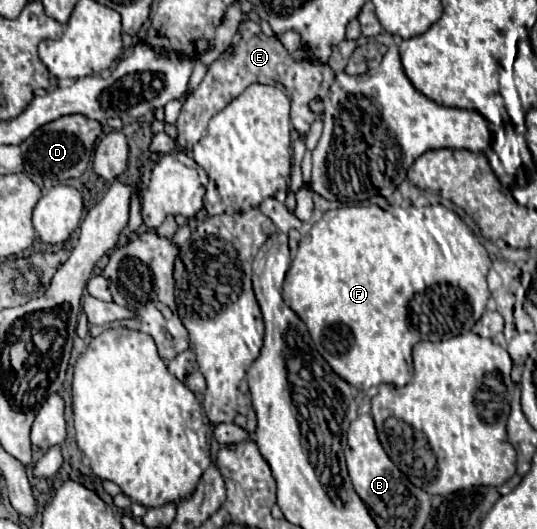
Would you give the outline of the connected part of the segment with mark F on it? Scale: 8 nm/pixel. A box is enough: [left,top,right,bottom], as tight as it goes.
[282,180,490,391]

